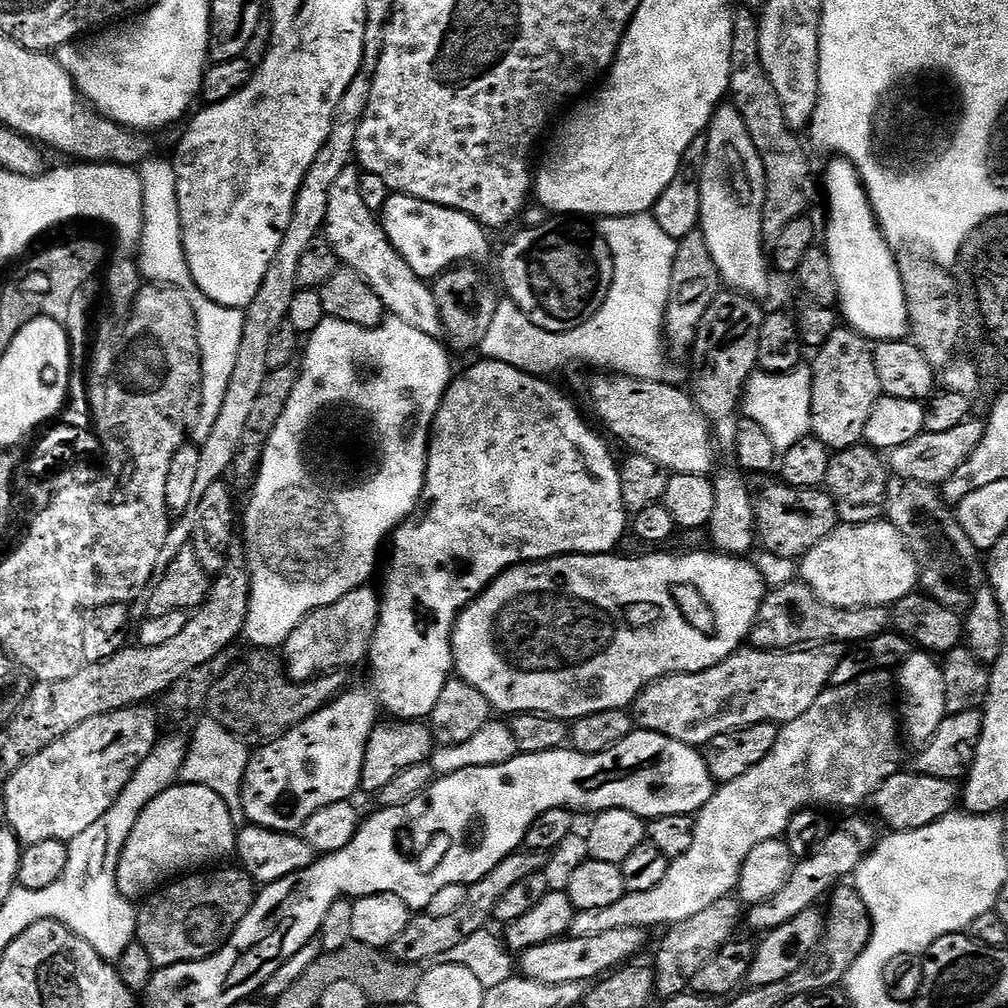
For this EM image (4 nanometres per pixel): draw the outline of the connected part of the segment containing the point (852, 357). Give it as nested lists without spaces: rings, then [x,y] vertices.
[[[840,326],[819,346],[816,361],[810,364],[811,379],[816,380],[812,393],[816,424],[828,424],[824,432],[828,432],[825,446],[829,450],[851,448],[863,437],[872,407],[882,395],[872,349],[873,345],[859,333],[848,326]]]

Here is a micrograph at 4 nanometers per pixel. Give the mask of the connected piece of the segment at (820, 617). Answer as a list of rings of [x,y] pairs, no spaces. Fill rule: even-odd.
[[[803,582],[788,584],[776,593],[765,595],[764,604],[756,616],[751,639],[757,645],[772,650],[796,650],[823,640],[845,640],[848,646],[865,641],[889,631],[890,616],[884,608],[835,608],[823,602]],[[792,608],[792,616],[788,613]]]

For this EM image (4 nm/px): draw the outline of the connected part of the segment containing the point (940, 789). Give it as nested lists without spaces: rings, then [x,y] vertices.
[[[901,770],[892,778],[881,779],[870,799],[870,807],[880,815],[879,823],[892,832],[905,832],[926,826],[957,811],[962,800],[962,788],[957,781],[921,776],[911,770]]]

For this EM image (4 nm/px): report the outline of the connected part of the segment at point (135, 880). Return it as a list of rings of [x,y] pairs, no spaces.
[[[180,782],[165,787],[142,809],[114,867],[117,893],[128,901],[139,901],[157,891],[166,878],[203,869],[200,867],[207,860],[235,853],[238,828],[232,825],[232,812],[230,805],[205,785]]]

